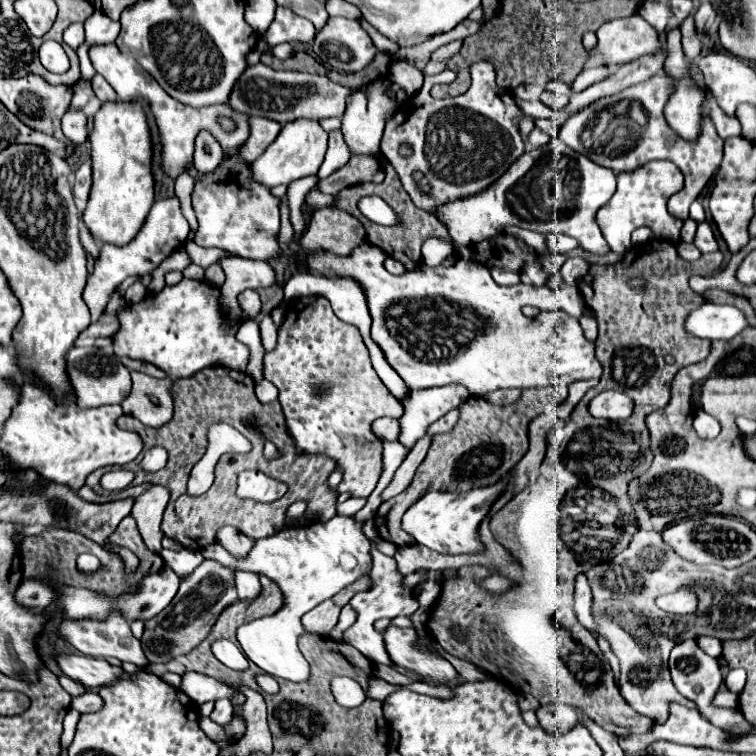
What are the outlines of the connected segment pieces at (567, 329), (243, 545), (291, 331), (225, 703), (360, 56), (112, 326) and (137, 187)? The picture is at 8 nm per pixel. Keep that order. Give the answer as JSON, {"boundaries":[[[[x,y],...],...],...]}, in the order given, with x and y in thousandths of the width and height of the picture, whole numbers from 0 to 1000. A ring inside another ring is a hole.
{"boundaries":[[[[479,321],[466,337],[444,340],[429,332],[407,343],[410,353],[421,364],[458,364],[471,366],[481,382],[487,382],[487,406],[492,417],[492,448],[508,464],[511,478],[537,504],[542,515],[579,512],[579,509],[614,509],[622,522],[643,522],[646,517],[669,512],[725,512],[725,509],[754,509],[767,501],[794,501],[796,485],[786,470],[786,451],[772,446],[765,422],[746,411],[714,411],[712,419],[701,422],[690,414],[690,393],[696,393],[696,377],[664,380],[653,374],[643,351],[608,343],[598,353],[566,353],[556,351],[529,366],[508,356],[513,337],[497,324]]],[[[294,697],[294,700],[288,702],[286,716],[294,718],[312,739],[323,739],[323,737],[331,731],[333,721],[336,721],[336,716],[333,716],[328,708],[317,705],[317,702],[310,700],[310,697]]],[[[407,390],[384,398],[378,403],[376,427],[368,435],[368,454],[349,472],[349,499],[370,517],[368,530],[373,536],[378,562],[384,575],[389,578],[392,591],[402,599],[429,599],[444,607],[447,618],[455,620],[455,634],[447,642],[447,649],[458,649],[466,657],[487,657],[505,628],[505,583],[500,583],[489,562],[495,554],[508,549],[529,552],[534,546],[534,536],[511,515],[511,509],[497,496],[474,435],[450,425],[439,414],[431,393]]],[[[288,925],[286,933],[283,933],[283,940],[278,943],[278,951],[286,954],[288,959],[296,959],[304,954],[304,946],[307,946],[307,933],[302,925]]],[[[452,22],[434,25],[434,33],[418,44],[413,67],[426,86],[450,97],[468,97],[481,91],[500,70],[479,33]]],[[[135,417],[127,427],[122,427],[114,438],[106,440],[106,448],[114,448],[114,446],[148,446],[148,440],[153,440],[156,433],[156,419],[153,417]]],[[[138,136],[124,152],[124,173],[116,184],[122,189],[124,242],[116,271],[108,279],[108,292],[130,319],[156,327],[169,324],[204,269],[204,237],[198,229],[201,192],[193,152],[183,136]]]]}

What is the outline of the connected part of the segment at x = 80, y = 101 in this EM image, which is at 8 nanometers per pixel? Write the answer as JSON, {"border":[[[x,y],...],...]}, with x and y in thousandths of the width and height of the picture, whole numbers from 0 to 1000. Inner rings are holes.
{"border":[[[103,107],[98,112],[98,128],[95,128],[95,139],[93,144],[106,144],[111,142],[122,128],[122,110],[119,107]]]}

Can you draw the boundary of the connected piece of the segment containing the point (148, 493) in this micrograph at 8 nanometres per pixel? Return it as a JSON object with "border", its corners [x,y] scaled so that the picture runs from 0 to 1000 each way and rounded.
{"border":[[[190,642],[185,647],[172,644],[164,649],[164,655],[177,657],[175,687],[180,689],[193,724],[201,731],[212,731],[214,710],[217,710],[217,705],[212,700],[212,689],[214,689],[214,679],[225,660],[222,647],[217,647],[212,642]]]}

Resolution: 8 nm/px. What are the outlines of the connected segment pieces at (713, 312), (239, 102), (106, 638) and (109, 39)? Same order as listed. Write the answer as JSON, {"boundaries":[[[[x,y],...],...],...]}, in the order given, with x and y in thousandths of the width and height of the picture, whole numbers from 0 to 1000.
{"boundaries":[[[[934,401],[910,417],[907,433],[921,446],[947,451],[974,446],[989,433],[989,425],[987,417],[971,403]]],[[[349,83],[333,86],[323,94],[323,102],[312,110],[304,126],[304,139],[317,149],[344,152],[368,163],[381,163],[397,155],[405,157],[431,157],[431,155],[452,155],[458,147],[458,134],[471,118],[455,115],[434,104],[431,99],[394,97],[394,94],[365,94]]],[[[151,811],[143,821],[132,821],[132,824],[127,824],[127,821],[85,821],[85,824],[79,824],[77,835],[93,853],[98,853],[111,866],[135,869],[135,872],[156,869],[159,874],[172,874],[185,882],[198,880],[198,874],[188,858],[188,851],[175,840],[169,821],[159,811]]],[[[124,15],[122,22],[116,22],[116,28],[111,30],[114,36],[114,52],[111,57],[101,65],[103,75],[106,75],[106,89],[108,89],[108,104],[122,104],[127,99],[122,81],[116,75],[119,62],[124,60],[143,60],[151,57],[156,44],[159,44],[159,30],[148,28],[146,22],[140,22],[135,15]]]]}

